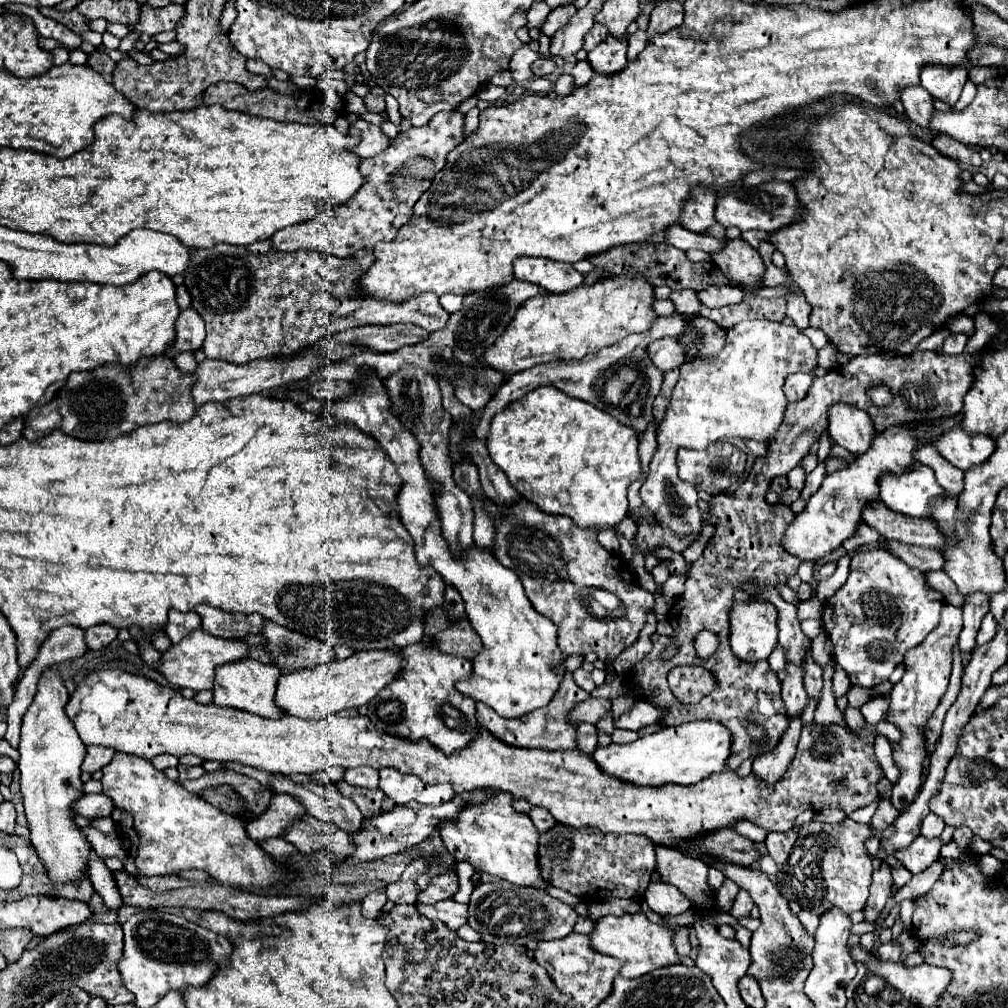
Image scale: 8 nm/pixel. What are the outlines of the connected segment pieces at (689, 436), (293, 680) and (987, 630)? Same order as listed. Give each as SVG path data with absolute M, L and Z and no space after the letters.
M743 321L727 329L727 341L723 351L717 357L707 357L703 361L691 361L681 365L679 381L671 393L669 407L665 411L665 419L657 427L657 451L649 463L649 475L639 491L649 513L665 527L669 527L677 537L699 539L703 531L699 495L697 489L677 475L677 451L681 447L705 449L715 441L727 441L733 437L739 439L755 439L769 443L779 427L783 425L787 397L783 393L783 383L789 373L811 373L817 367L817 349L811 341L795 327L787 327L783 323L773 321Z
M357 651L343 661L331 661L313 669L299 669L281 675L277 685L277 703L285 713L301 719L323 719L341 709L367 705L381 689L401 675L405 657L399 651Z
M989 611L985 615L985 619L983 619L983 629L979 629L979 637L977 637L977 643L979 643L979 645L987 643L987 641L989 641L989 639L991 639L991 637L996 634L997 628L997 621Z

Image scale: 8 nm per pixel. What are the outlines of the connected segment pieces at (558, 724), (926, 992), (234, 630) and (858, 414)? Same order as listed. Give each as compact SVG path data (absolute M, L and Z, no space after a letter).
M565 673L559 691L551 699L551 705L545 705L545 707L537 709L535 713L527 713L527 717L519 717L519 721L511 721L511 719L505 719L505 717L497 715L491 707L487 707L483 703L477 703L477 721L485 729L495 733L495 737L499 737L501 741L507 741L507 745L537 747L537 749L547 749L547 751L579 751L577 743L575 743L577 725L569 719L567 713L571 713L575 709L575 705L579 705L587 697L591 697L591 693L577 687L577 683L573 681L573 675Z
M857 945L851 953L873 975L885 977L891 987L899 989L907 1001L919 1007L937 1007L947 985L953 981L953 973L943 967L923 963L919 967L907 969L903 963L883 963L871 953L863 951L861 945Z
M197 605L195 611L203 621L201 625L203 631L223 639L241 639L245 635L259 635L265 625L265 619L259 613L255 615L223 613L221 609L209 605Z
M833 405L827 433L837 441L837 445L855 455L863 455L871 447L877 429L865 411L849 405Z

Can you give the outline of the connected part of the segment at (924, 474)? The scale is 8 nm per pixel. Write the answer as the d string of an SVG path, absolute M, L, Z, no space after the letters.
M915 465L909 473L891 475L879 479L881 501L903 515L929 517L931 501L943 497L943 487L937 483L935 473L927 465Z

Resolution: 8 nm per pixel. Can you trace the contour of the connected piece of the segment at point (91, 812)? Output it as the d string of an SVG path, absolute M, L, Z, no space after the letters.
M103 793L99 795L83 795L79 799L79 805L75 805L75 811L83 817L89 817L89 819L97 819L97 817L107 817L111 815L115 809L111 797L105 797Z

